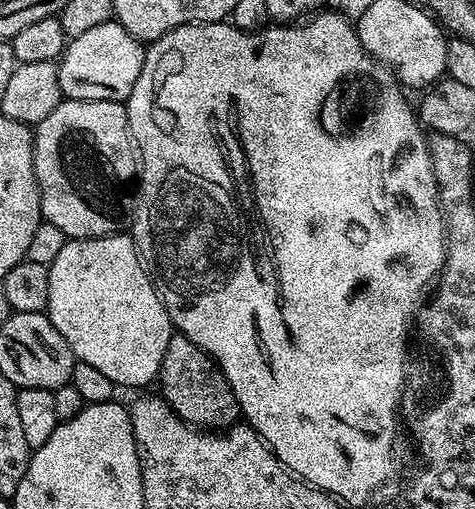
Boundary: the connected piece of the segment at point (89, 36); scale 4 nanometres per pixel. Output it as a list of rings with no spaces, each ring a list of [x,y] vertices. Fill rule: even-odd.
[[[118,22],[96,26],[86,34],[70,37],[58,61],[59,81],[68,100],[126,101],[143,69],[145,48]]]

